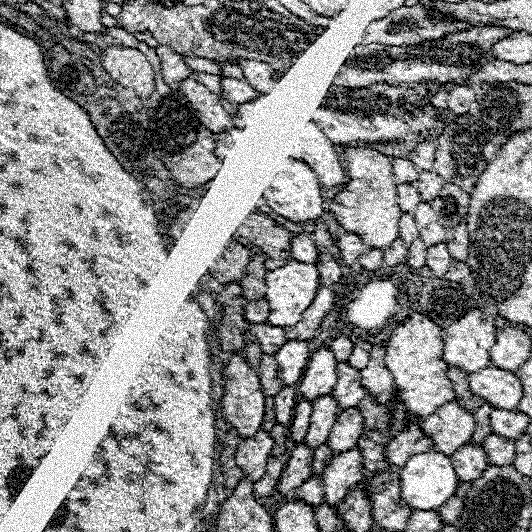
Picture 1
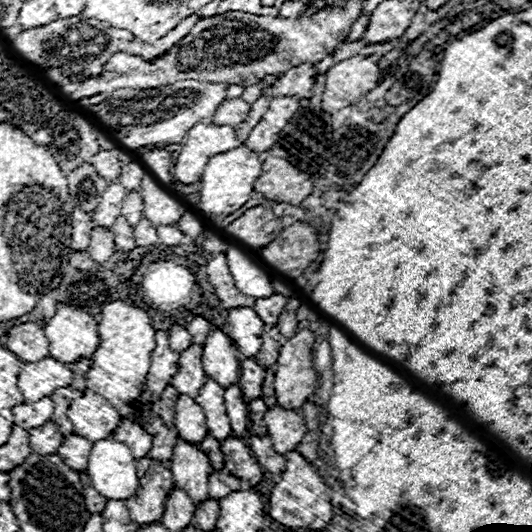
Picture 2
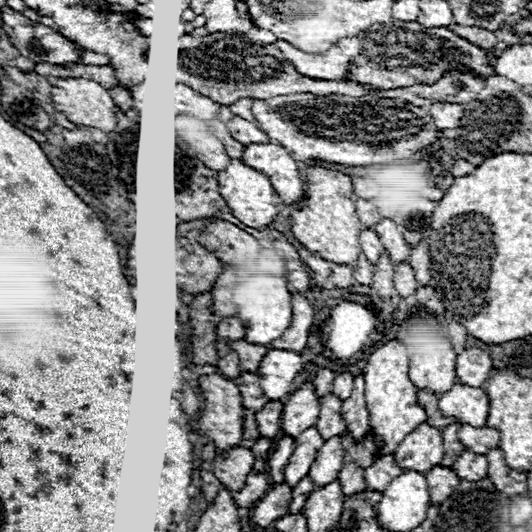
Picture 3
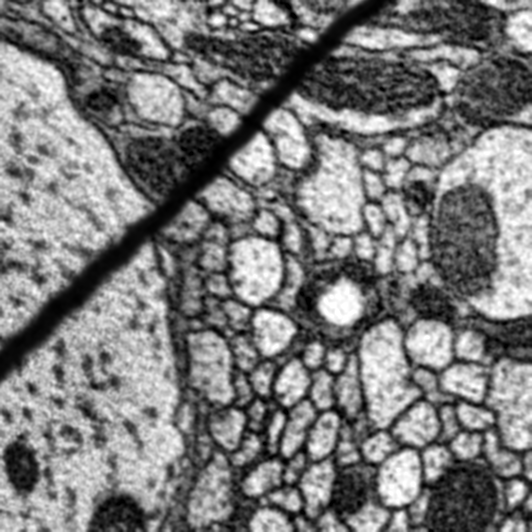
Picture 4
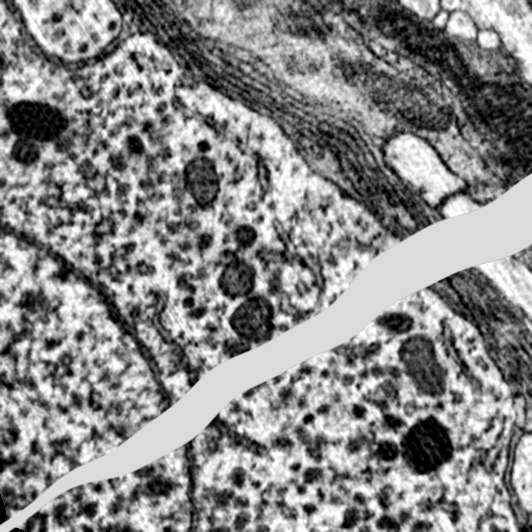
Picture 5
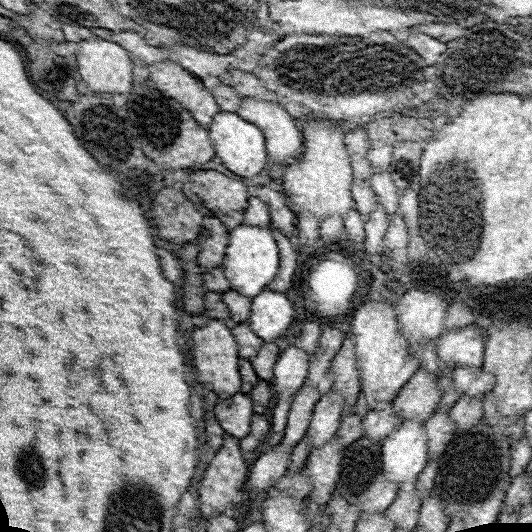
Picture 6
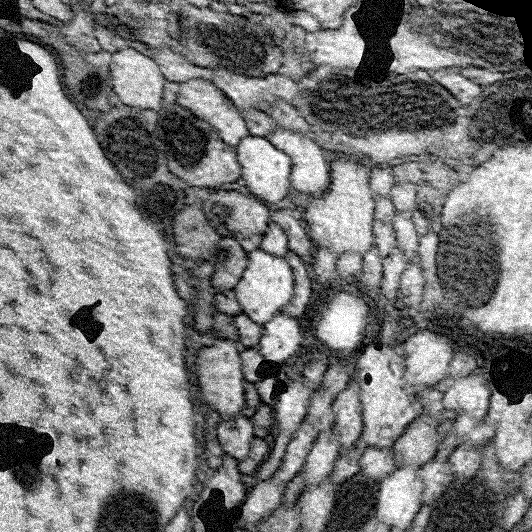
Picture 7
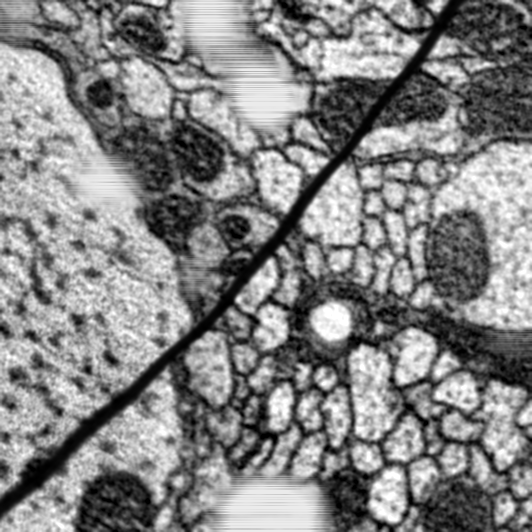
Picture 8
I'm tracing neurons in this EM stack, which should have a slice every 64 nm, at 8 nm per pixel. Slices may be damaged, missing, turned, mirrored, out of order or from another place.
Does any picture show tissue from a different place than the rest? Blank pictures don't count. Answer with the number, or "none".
5

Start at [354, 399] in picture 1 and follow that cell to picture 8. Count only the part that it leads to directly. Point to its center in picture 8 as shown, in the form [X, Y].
[308, 412]

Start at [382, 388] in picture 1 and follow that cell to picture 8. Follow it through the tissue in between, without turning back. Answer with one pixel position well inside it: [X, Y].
[337, 406]

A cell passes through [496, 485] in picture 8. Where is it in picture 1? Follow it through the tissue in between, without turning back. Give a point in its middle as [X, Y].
[527, 462]

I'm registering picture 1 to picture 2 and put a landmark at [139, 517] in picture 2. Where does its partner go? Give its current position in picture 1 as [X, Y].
[394, 529]

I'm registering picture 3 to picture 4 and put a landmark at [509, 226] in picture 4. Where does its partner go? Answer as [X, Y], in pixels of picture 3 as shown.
[506, 255]

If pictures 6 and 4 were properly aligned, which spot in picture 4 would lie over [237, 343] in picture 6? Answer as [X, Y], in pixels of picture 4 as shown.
[233, 353]

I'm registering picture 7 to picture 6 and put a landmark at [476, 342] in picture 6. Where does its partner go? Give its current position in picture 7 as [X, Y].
[483, 386]

